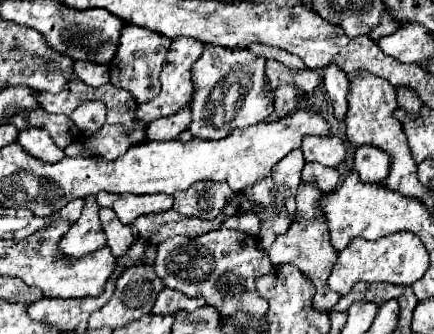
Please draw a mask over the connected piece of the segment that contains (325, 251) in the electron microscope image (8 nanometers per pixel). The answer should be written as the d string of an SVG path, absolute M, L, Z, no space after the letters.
M301 182L299 190L297 190L297 214L299 214L297 222L293 222L285 234L279 234L275 238L275 242L269 246L267 254L269 254L269 260L273 262L273 266L281 266L281 264L293 264L293 266L297 266L317 288L317 292L313 296L313 306L317 310L329 312L329 308L335 306L337 300L341 298L327 284L331 268L333 268L333 264L337 260L337 250L333 250L333 246L329 242L327 224L321 218L321 212L317 208L317 200L319 198L321 198L321 192L315 186L309 186L309 184Z

